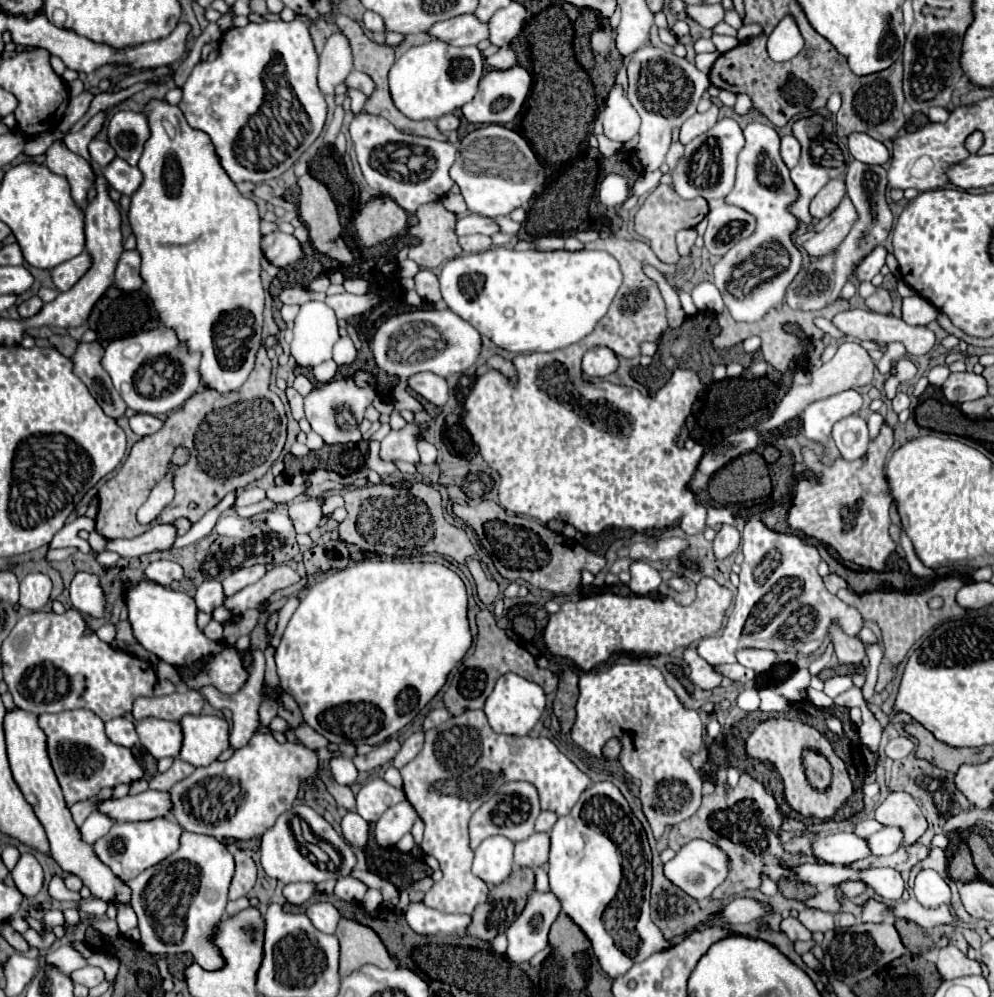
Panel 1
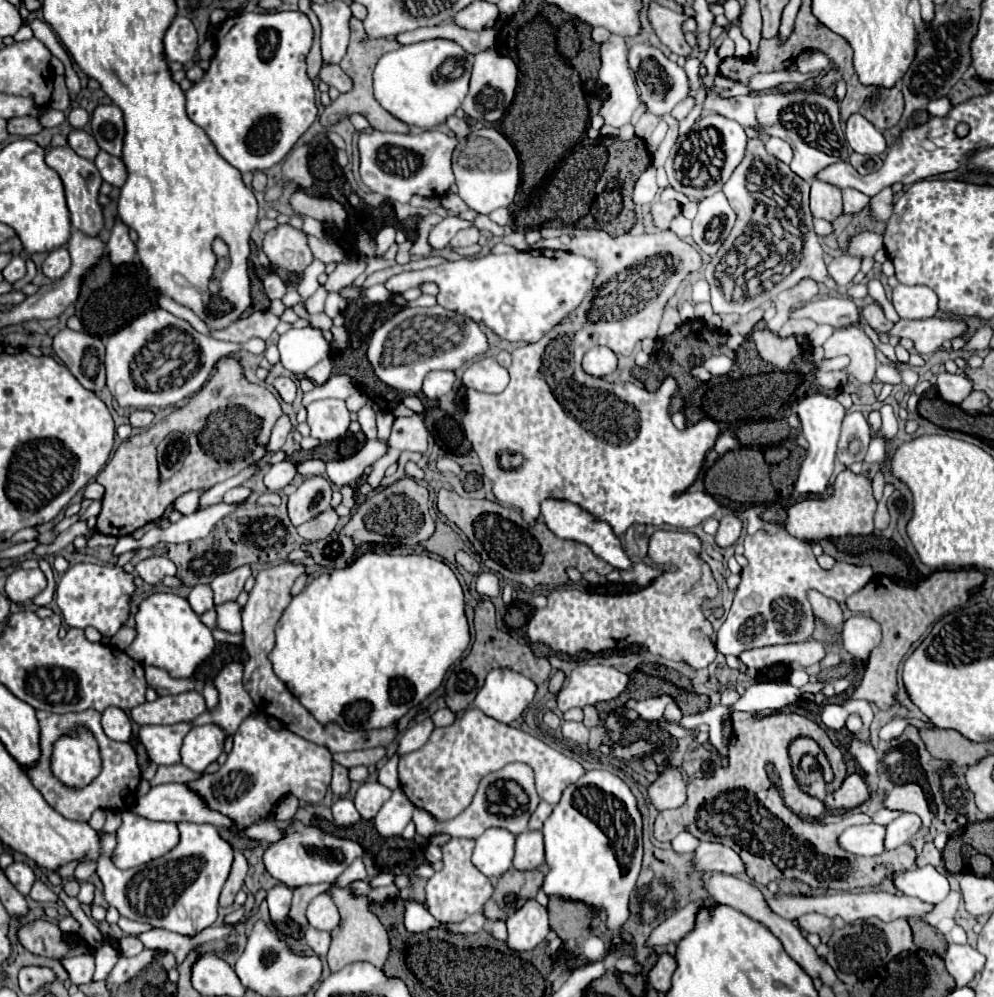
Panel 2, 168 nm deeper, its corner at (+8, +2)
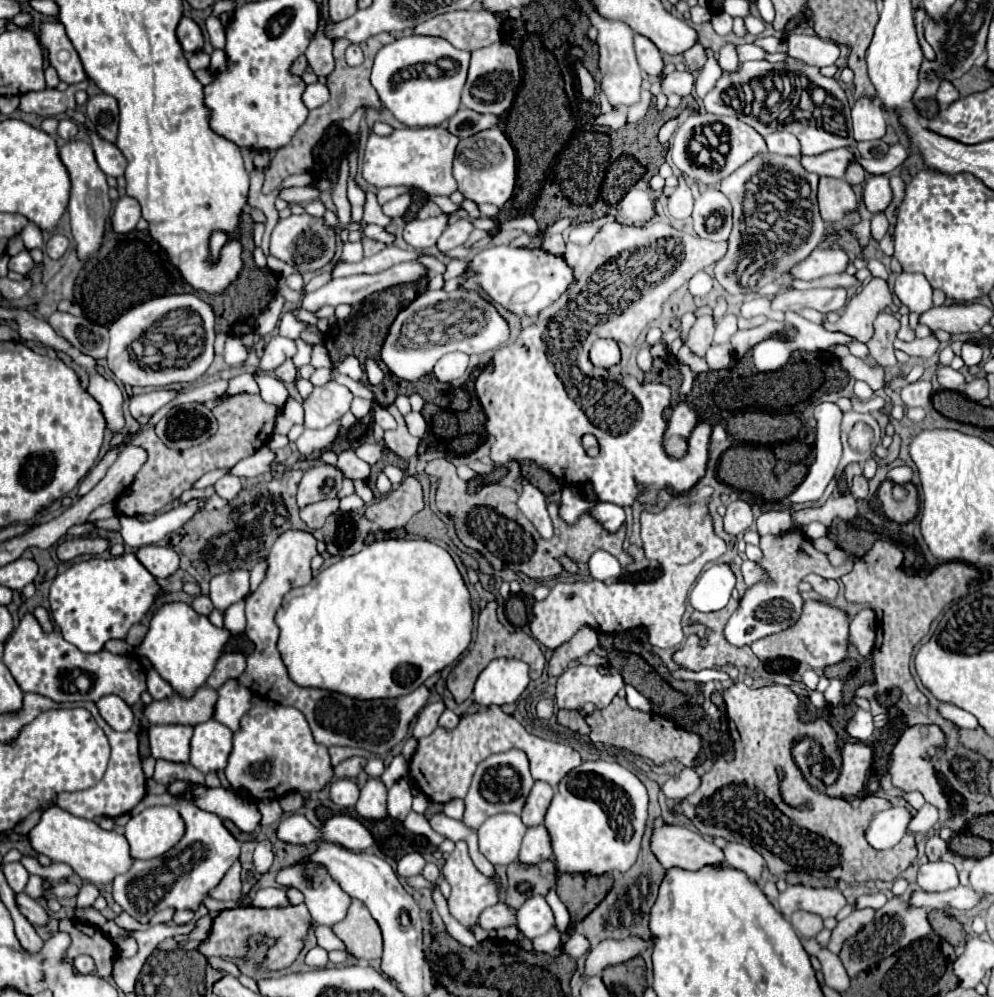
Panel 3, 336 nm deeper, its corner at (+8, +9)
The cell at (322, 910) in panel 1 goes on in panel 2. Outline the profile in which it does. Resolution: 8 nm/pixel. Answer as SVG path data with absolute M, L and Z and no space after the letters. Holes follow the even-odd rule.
M327 893L311 899L307 907L309 923L319 931L333 931L339 925L339 911Z

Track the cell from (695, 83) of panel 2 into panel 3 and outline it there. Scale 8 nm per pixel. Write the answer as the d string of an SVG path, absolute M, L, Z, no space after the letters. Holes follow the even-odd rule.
M671 119L667 121L659 130L658 140L660 143L666 143L674 135L675 131L678 128L678 119Z

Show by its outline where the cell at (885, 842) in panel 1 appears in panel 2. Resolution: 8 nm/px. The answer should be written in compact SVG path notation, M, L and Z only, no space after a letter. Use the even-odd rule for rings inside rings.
M903 813L893 823L887 825L887 839L885 849L895 849L913 841L913 835L921 829L921 817L915 813Z

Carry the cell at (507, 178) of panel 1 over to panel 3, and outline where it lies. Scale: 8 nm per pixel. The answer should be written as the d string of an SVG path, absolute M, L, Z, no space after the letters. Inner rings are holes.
M497 126L477 132L475 136L459 140L453 162L453 176L459 184L459 192L463 192L465 198L473 200L475 204L495 204L501 208L511 198L515 188L517 176L515 150Z

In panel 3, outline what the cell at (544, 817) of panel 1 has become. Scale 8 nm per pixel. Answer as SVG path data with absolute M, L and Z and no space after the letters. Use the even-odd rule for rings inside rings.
M535 782L529 798L527 798L527 804L523 808L523 814L521 814L521 820L525 826L537 826L543 822L545 818L545 812L551 804L551 798L553 798L553 788L545 782Z

